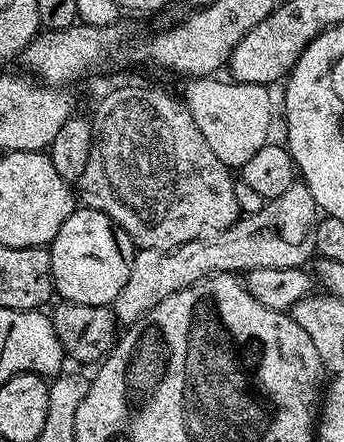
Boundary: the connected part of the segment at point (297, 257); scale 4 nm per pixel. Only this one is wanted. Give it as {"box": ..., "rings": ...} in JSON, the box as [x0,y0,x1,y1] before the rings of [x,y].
{"box":[111,182,319,326],"rings":[[[294,182],[291,186],[287,186],[285,193],[279,194],[279,198],[265,201],[263,210],[255,214],[242,215],[233,221],[230,228],[217,233],[216,236],[178,244],[167,252],[150,248],[140,249],[131,262],[131,274],[127,274],[123,290],[119,290],[111,305],[118,325],[128,326],[135,323],[139,318],[143,318],[147,310],[159,306],[163,298],[171,298],[171,294],[191,286],[204,276],[214,276],[217,272],[244,274],[260,268],[299,268],[308,265],[308,260],[312,261],[315,256],[315,229],[318,223],[319,209],[315,198],[311,198],[311,190],[304,182]]]}

